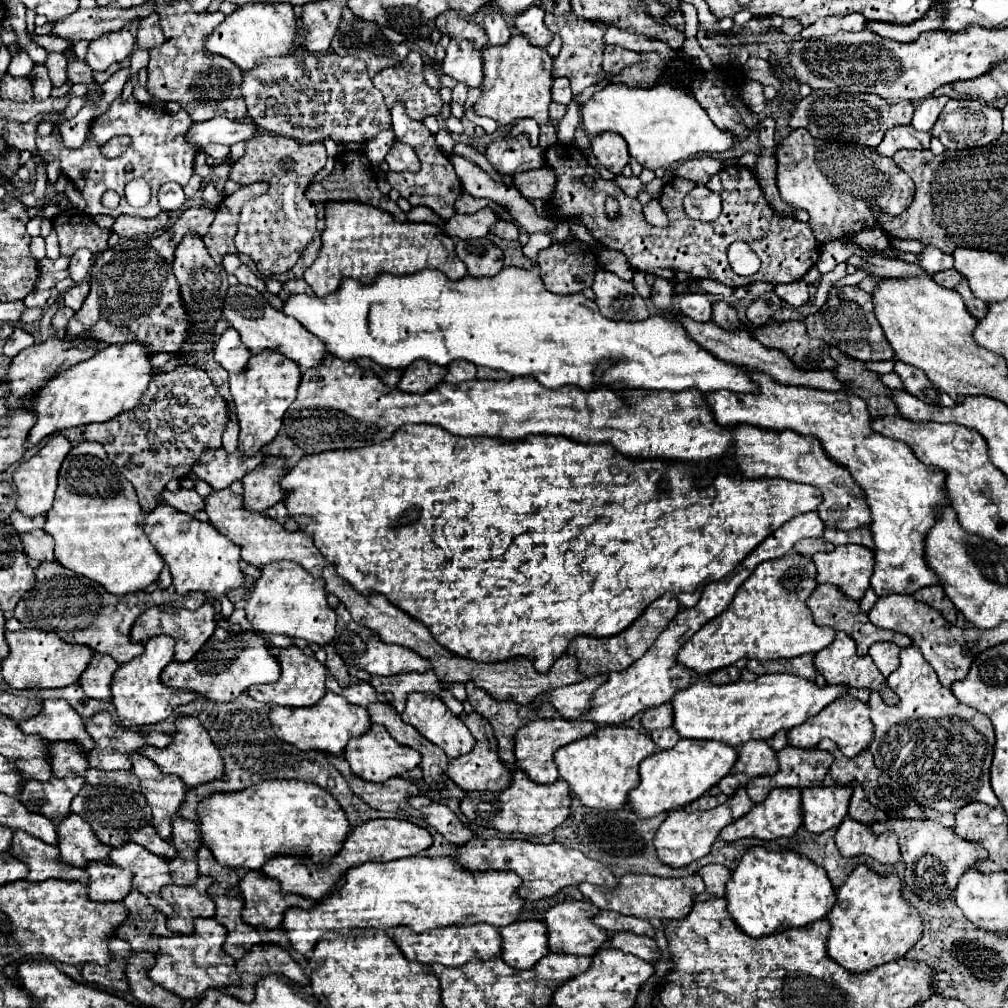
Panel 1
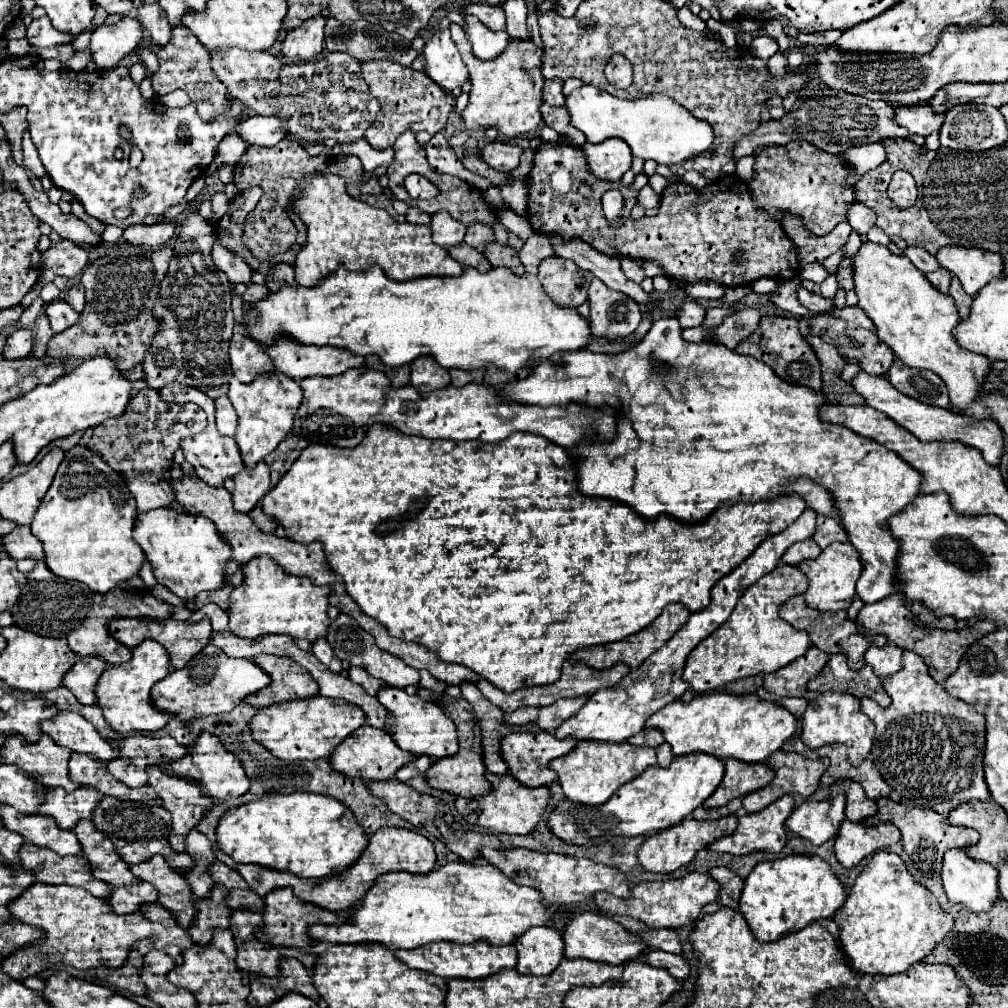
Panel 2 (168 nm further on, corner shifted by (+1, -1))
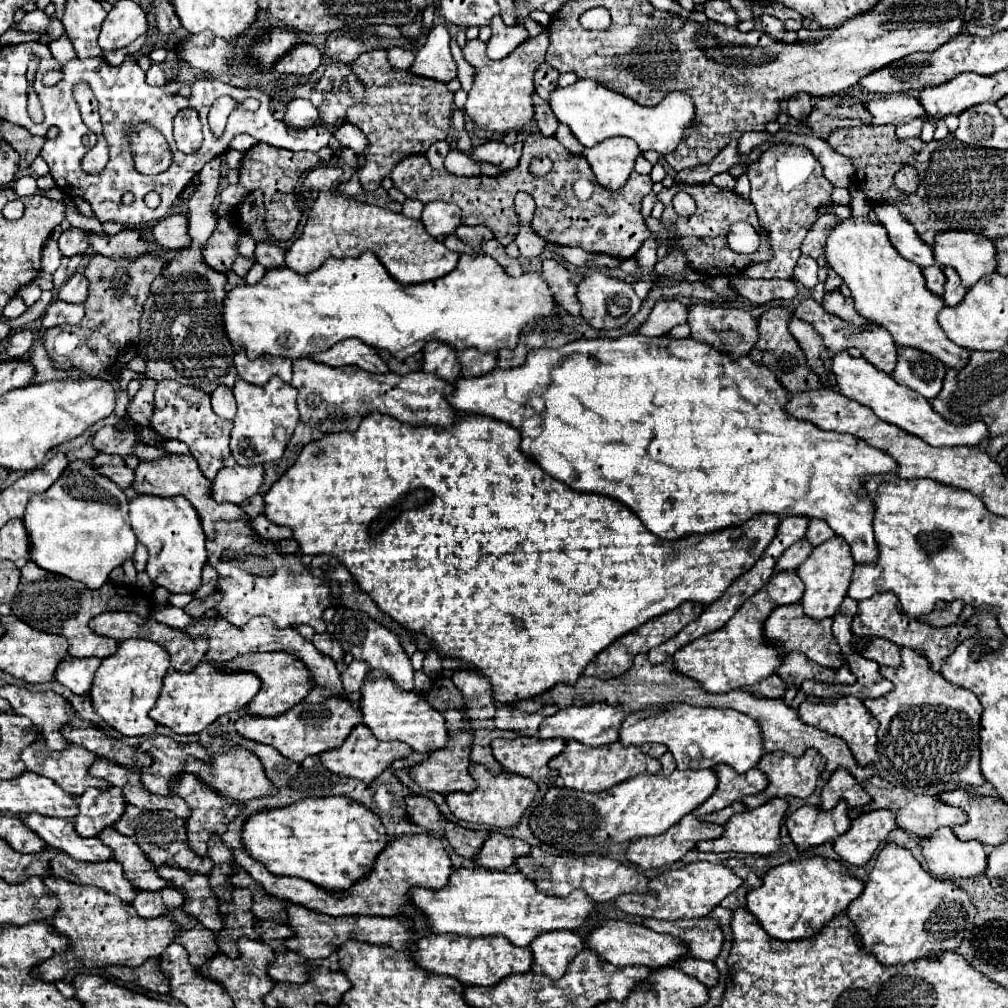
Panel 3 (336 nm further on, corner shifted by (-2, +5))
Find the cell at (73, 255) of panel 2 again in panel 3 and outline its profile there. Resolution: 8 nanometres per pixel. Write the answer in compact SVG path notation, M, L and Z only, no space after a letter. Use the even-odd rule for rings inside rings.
M67 229L61 233L59 237L59 249L65 257L73 257L77 253L85 253L89 247L89 239L87 239L87 231L85 229Z

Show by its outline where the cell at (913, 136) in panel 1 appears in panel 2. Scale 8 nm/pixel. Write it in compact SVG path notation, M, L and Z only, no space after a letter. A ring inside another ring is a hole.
M878 141L878 143L852 147L842 157L854 167L852 183L856 183L856 179L860 179L860 175L864 175L868 169L876 169L884 161L884 145L880 145L880 141Z

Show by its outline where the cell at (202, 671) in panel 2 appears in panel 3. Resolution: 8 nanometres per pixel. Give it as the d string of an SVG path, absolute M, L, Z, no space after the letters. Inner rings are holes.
M199 663L191 673L169 671L163 679L163 687L149 717L173 729L177 735L195 735L211 725L217 717L245 709L253 695L259 691L259 679L253 673L223 673L213 663Z

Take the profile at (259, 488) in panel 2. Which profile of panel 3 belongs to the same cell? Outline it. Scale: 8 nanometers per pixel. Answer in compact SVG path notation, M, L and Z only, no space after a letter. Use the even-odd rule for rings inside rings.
M233 465L219 469L217 479L211 481L209 493L217 503L241 503L251 495L259 493L263 483L263 465L241 467Z

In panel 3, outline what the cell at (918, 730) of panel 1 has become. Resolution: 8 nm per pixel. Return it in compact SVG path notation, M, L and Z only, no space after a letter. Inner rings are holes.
M901 649L901 665L889 673L895 689L879 699L865 699L865 707L881 723L877 731L877 775L915 793L939 795L943 783L983 785L979 769L979 721L981 703L969 691L931 671L925 657L913 649Z

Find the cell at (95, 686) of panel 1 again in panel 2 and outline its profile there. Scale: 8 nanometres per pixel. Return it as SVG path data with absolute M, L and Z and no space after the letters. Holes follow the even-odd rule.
M80 657L76 665L66 673L64 687L68 687L82 705L94 705L94 687L108 663L102 657Z

